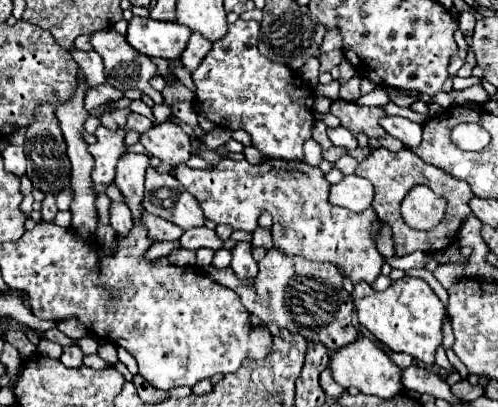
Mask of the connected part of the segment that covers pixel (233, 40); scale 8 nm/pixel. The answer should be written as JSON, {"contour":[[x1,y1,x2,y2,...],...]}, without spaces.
{"contour":[[237,20,235,24,229,24,229,32,219,44,213,44,209,54,203,58,203,64,193,72,193,82,197,86,195,92,195,112,199,116,205,116,217,126,229,128,229,130,245,130,253,146,261,150,269,158,279,160,301,160,303,158,303,142,311,136,313,128,313,88,301,80,301,76,283,64,275,64,267,60,257,50,259,40,259,22,255,20]]}

